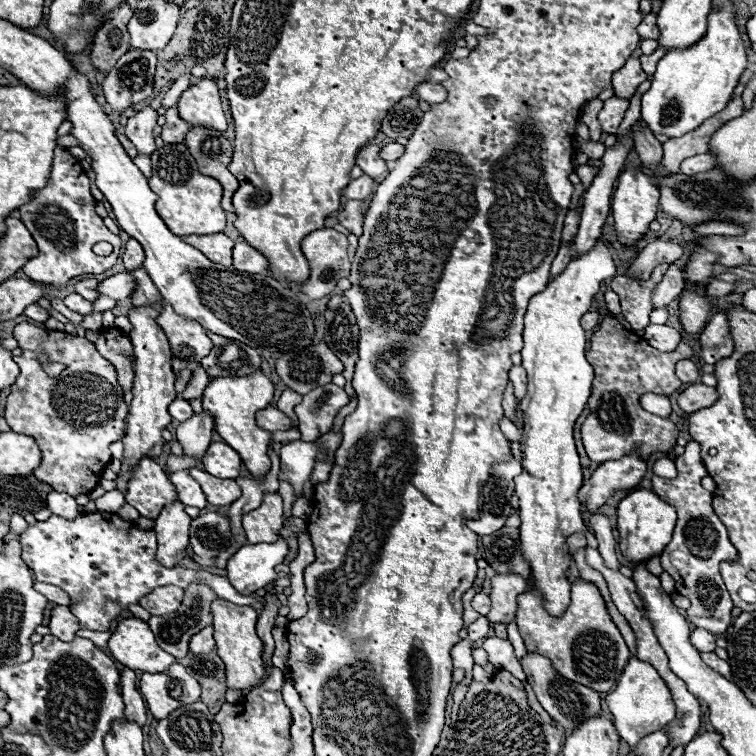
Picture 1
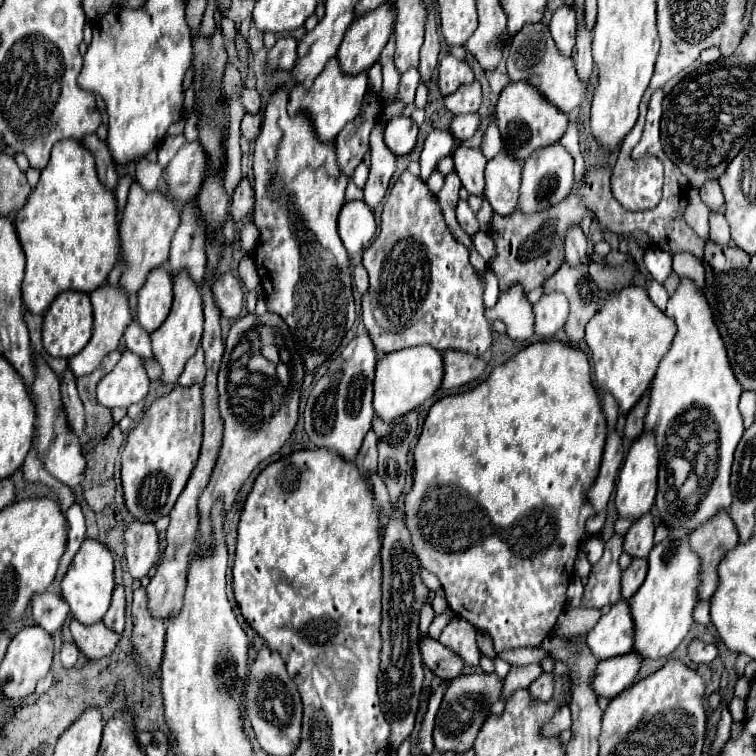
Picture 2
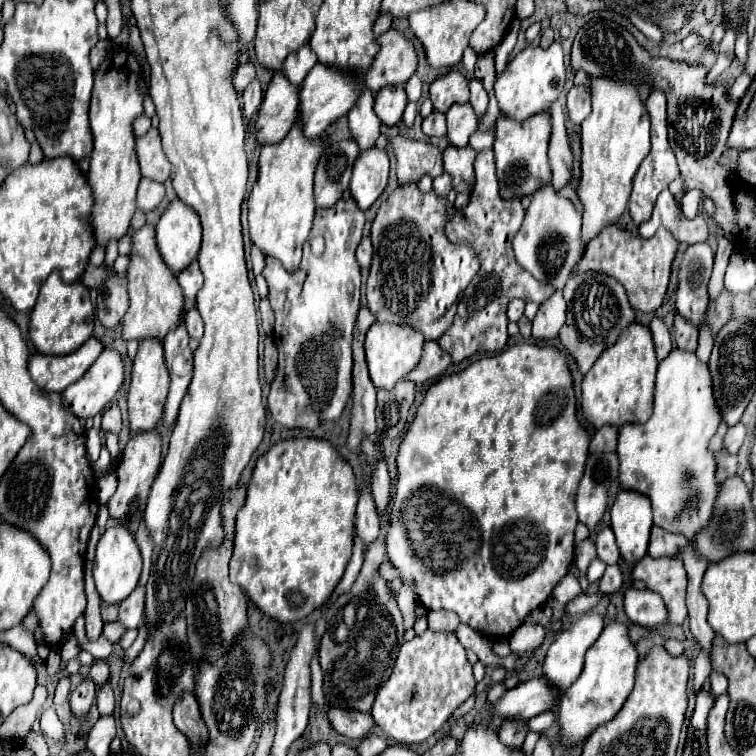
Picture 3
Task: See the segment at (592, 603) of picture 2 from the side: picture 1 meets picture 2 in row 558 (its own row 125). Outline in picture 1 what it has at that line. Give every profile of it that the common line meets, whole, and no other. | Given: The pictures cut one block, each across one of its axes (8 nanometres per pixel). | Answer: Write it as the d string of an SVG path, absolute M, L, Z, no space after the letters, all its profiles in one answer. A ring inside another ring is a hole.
M608 98L598 114L598 120L600 120L600 128L602 132L606 134L616 134L622 118L624 118L624 112L628 108L628 100L622 100L622 98Z

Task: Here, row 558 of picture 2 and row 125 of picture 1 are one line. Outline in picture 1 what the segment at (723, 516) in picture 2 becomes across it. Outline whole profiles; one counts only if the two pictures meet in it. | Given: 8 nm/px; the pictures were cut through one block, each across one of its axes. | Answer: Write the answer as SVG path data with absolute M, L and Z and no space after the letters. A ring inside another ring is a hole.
M734 98L728 102L728 106L718 112L716 116L708 118L700 128L688 132L686 136L680 138L670 138L668 142L664 142L664 158L662 162L656 166L656 172L650 166L640 164L640 170L650 176L652 184L658 186L658 176L668 176L668 174L680 174L680 164L684 158L688 156L696 156L700 152L708 152L708 142L710 136L728 120L740 116L744 112L744 104L742 98Z

